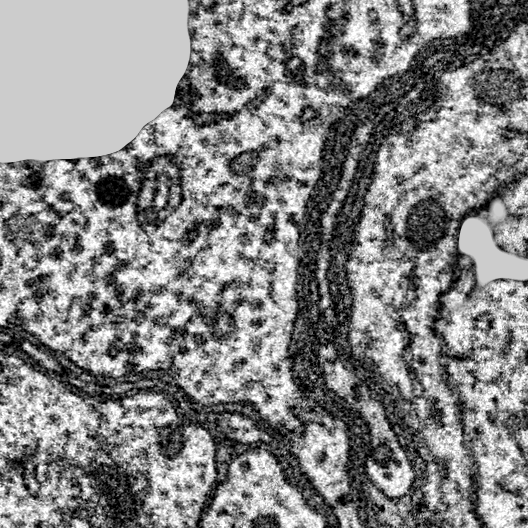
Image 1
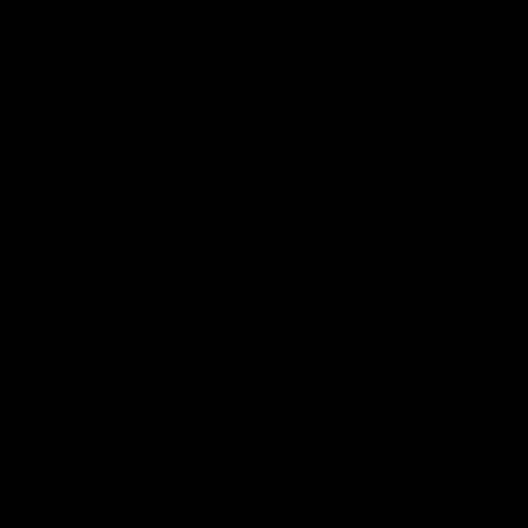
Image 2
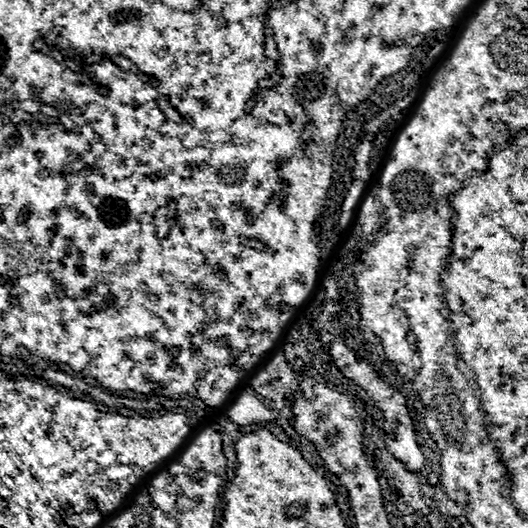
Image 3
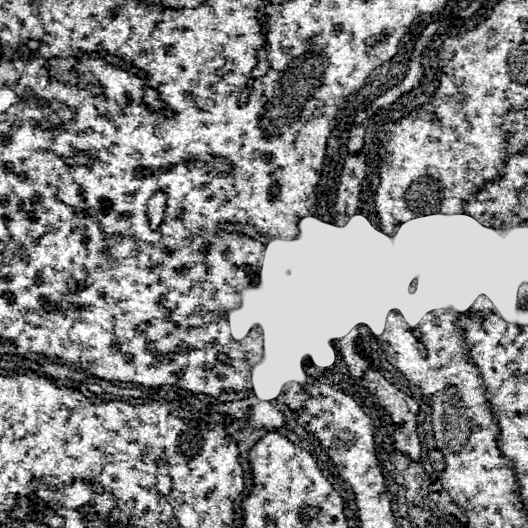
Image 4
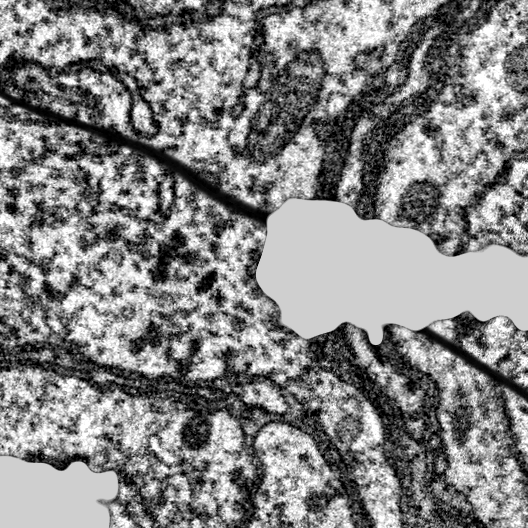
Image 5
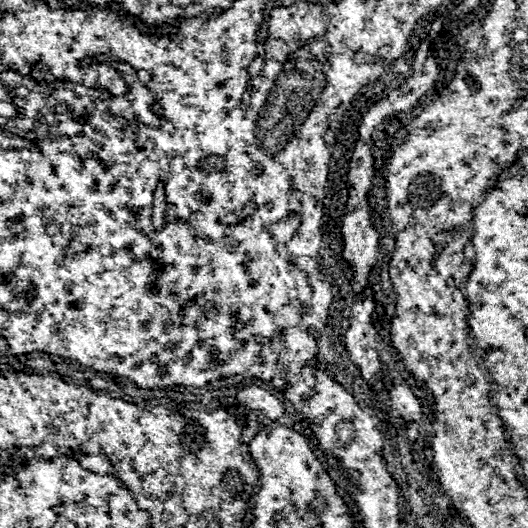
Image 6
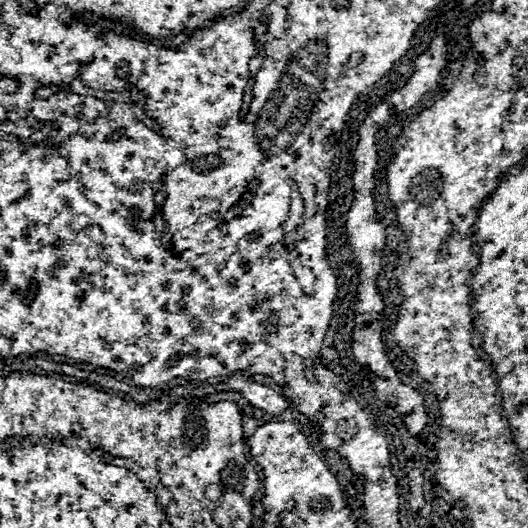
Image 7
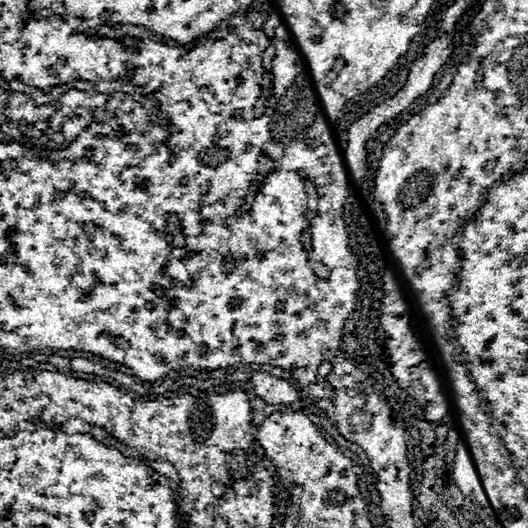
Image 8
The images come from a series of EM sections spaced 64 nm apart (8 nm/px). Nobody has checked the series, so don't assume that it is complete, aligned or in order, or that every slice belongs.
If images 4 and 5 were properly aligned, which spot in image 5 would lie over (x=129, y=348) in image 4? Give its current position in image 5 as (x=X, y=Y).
(x=135, y=338)

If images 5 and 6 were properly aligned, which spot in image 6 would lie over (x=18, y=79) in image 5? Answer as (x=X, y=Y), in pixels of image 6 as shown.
(x=23, y=71)

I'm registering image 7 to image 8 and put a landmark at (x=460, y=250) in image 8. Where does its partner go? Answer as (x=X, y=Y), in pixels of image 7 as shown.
(x=481, y=239)

